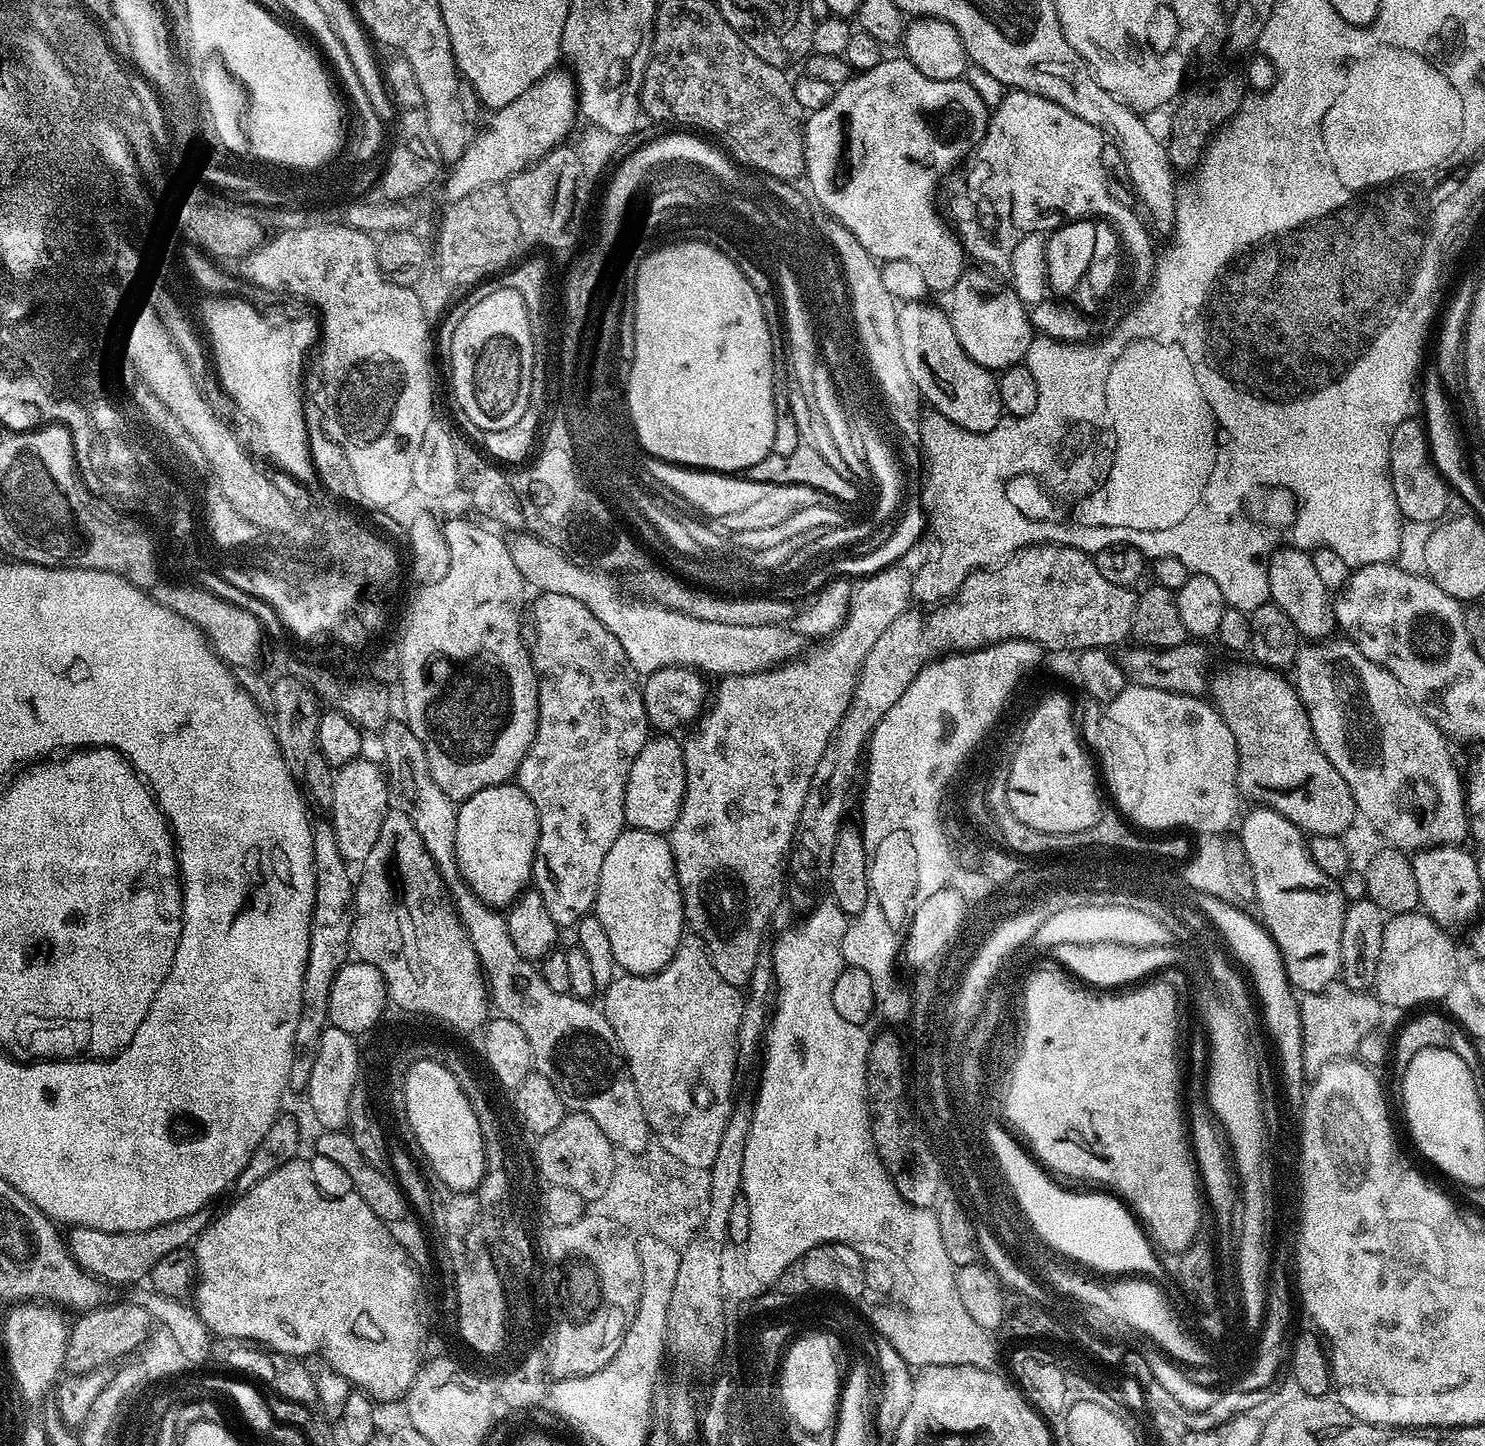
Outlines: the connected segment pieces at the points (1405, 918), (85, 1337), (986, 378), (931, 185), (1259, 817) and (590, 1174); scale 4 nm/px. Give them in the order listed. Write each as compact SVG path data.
M1423 911L1397 912L1389 915L1384 922L1382 934L1382 954L1378 954L1378 978L1374 995L1385 1009L1412 1008L1415 1004L1428 1006L1431 1000L1443 1001L1450 986L1458 979L1462 972L1462 960L1456 957L1456 944L1449 933L1439 924L1428 917Z
M123 1302L123 1304L101 1303L98 1308L89 1308L71 1325L68 1333L68 1345L65 1350L64 1363L72 1367L73 1373L90 1372L94 1368L112 1366L116 1361L123 1361L122 1354L126 1350L134 1350L138 1342L142 1342L145 1329L153 1326L150 1313L142 1306Z
M908 302L895 313L898 318L899 337L902 338L903 357L910 375L916 383L917 390L925 401L928 400L935 411L940 412L946 418L950 418L952 424L962 426L971 432L989 432L998 426L998 422L1005 415L1004 407L998 394L996 385L997 377L989 369L984 368L966 350L962 350L962 342L958 342L958 334L954 334L952 317L947 311L935 308L929 302Z
M885 58L881 64L874 66L874 70L866 70L865 72L853 75L852 79L845 82L845 84L839 85L833 91L830 103L822 106L822 110L811 113L807 117L804 126L804 158L807 164L811 165L811 185L813 186L815 203L820 208L824 207L830 215L837 216L841 222L839 225L843 229L852 232L861 242L862 246L877 261L905 260L906 262L914 262L914 266L918 266L919 272L922 273L922 278L926 278L926 286L929 293L944 292L944 294L948 294L951 293L952 288L958 282L958 278L964 276L966 271L966 255L965 245L954 231L953 225L945 219L941 209L940 212L936 209L938 185L945 177L961 167L969 154L982 142L982 138L988 129L990 108L984 104L983 99L978 96L964 78L958 80L926 78L926 74L922 74L922 70L914 67L908 59L899 59L892 60L892 58Z
M1256 806L1239 821L1238 839L1246 852L1250 867L1254 872L1256 887L1256 906L1262 921L1272 940L1278 946L1288 982L1297 993L1317 992L1333 983L1340 975L1342 958L1342 922L1346 901L1337 881L1331 880L1312 860L1308 852L1308 840L1305 833L1294 822L1278 814L1267 806Z
M569 1111L562 1122L558 1122L550 1134L539 1137L538 1142L546 1153L541 1167L549 1170L546 1174L548 1184L554 1183L557 1187L566 1186L569 1190L575 1190L577 1194L582 1194L585 1202L603 1201L606 1186L610 1186L610 1178L614 1174L618 1152L610 1138L602 1134L594 1118L581 1112Z

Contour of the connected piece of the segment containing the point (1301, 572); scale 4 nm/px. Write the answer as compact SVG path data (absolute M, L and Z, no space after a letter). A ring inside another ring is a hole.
M1295 546L1277 547L1268 559L1268 594L1271 603L1286 610L1290 622L1294 622L1298 634L1305 641L1319 642L1333 635L1337 627L1334 600L1314 570L1311 555L1305 549Z

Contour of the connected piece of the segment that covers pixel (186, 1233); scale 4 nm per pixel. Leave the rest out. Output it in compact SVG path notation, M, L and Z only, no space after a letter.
M197 1208L189 1211L186 1218L178 1218L174 1222L162 1222L158 1226L150 1226L150 1230L134 1230L133 1232L107 1232L93 1228L73 1227L67 1233L66 1247L69 1256L75 1260L79 1268L95 1276L105 1285L135 1285L143 1278L151 1277L154 1266L166 1258L166 1254L174 1254L174 1250L182 1250L195 1245L196 1240L204 1233L210 1223L209 1209Z

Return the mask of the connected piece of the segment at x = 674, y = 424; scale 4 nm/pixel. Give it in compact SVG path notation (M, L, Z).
M684 242L671 255L661 254L654 265L654 286L656 294L640 292L636 295L636 311L634 321L637 324L636 347L641 354L632 359L630 389L638 402L639 429L644 435L646 453L655 454L670 464L679 464L689 468L701 468L713 472L739 473L741 470L762 462L768 453L773 451L777 414L775 410L775 364L774 349L772 350L772 332L768 329L769 317L764 314L764 302L754 290L754 286L744 277L742 270L726 253L712 243Z

